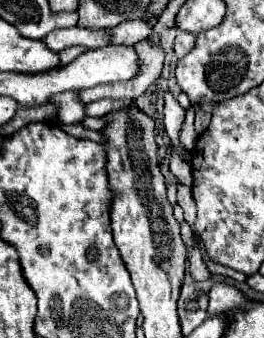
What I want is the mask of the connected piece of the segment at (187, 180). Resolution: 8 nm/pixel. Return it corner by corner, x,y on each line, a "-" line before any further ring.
170,145
169,150
171,151
171,157
169,159
169,168
172,174
177,178
178,182
191,187
193,184
193,175
191,170
191,165
185,160
179,158
178,155
174,153
174,148

